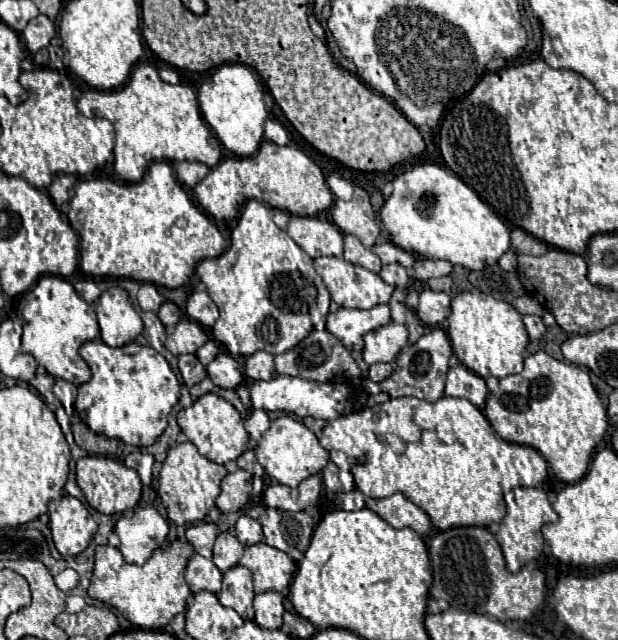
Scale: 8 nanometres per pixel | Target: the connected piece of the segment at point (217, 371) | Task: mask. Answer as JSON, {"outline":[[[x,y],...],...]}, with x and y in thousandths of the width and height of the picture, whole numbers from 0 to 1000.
{"outline":[[[351,553],[351,559],[335,572],[335,584],[348,603],[367,609],[380,609],[393,594],[387,569],[371,553]]]}

